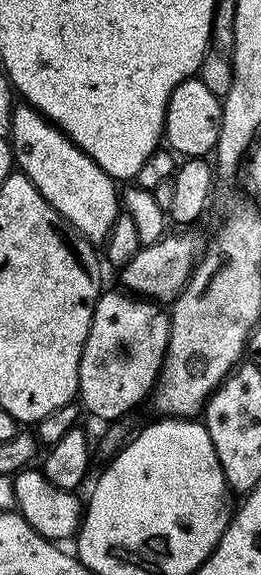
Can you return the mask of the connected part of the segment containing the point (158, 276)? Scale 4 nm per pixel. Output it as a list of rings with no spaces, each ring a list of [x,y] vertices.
[[[195,230],[175,231],[179,232],[172,231],[170,234],[164,234],[157,242],[144,244],[139,253],[129,261],[129,266],[121,270],[124,284],[122,287],[128,293],[163,306],[170,305],[179,297],[205,247],[205,240],[204,237],[191,232]]]

